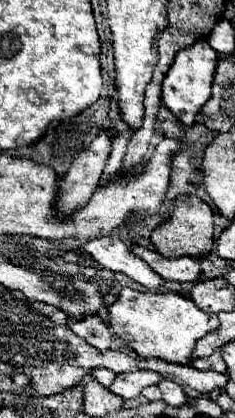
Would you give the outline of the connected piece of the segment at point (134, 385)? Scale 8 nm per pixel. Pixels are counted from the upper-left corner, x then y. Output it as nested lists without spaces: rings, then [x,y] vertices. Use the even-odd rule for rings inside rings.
[[[133,370],[133,372],[121,372],[113,380],[111,386],[107,386],[109,392],[121,396],[121,398],[137,398],[141,388],[157,384],[161,376],[157,372],[147,372],[147,370]]]

